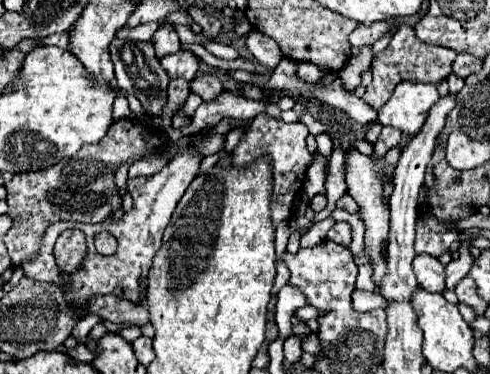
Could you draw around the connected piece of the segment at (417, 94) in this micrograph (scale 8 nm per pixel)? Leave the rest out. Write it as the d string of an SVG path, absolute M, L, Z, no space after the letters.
M409 81L399 83L389 101L377 111L379 115L377 121L381 125L389 125L403 133L415 135L421 131L429 115L429 107L433 107L437 99L439 99L437 85Z

